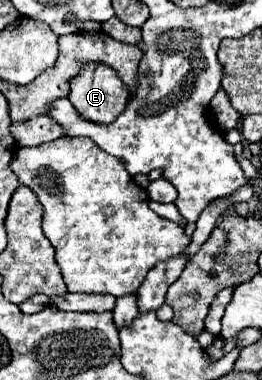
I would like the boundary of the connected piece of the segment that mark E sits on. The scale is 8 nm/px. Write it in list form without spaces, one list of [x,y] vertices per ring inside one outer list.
[[[86,65],[72,79],[68,95],[78,115],[94,123],[112,123],[124,111],[128,97],[128,89],[106,65]]]

